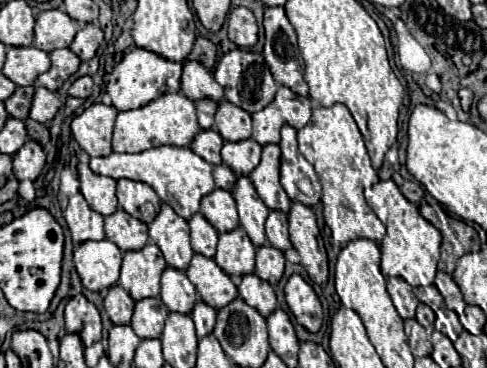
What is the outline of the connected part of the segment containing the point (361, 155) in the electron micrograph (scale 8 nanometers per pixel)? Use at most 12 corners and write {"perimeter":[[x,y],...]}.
{"perimeter":[[343,104],[315,108],[297,130],[323,186],[325,224],[343,248],[379,244],[365,206],[361,132]]}

